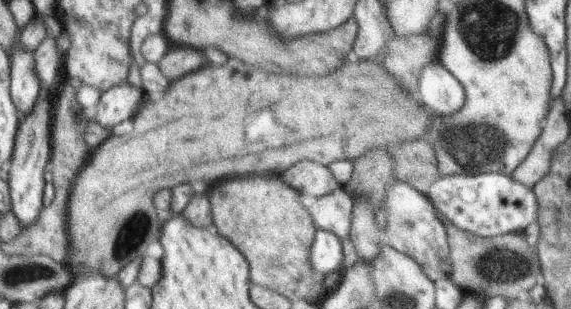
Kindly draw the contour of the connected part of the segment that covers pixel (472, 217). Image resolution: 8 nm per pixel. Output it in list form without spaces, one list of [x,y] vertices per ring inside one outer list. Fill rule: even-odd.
[[[500,172],[441,176],[425,194],[441,217],[477,236],[526,234],[537,225],[538,200],[534,191]]]

